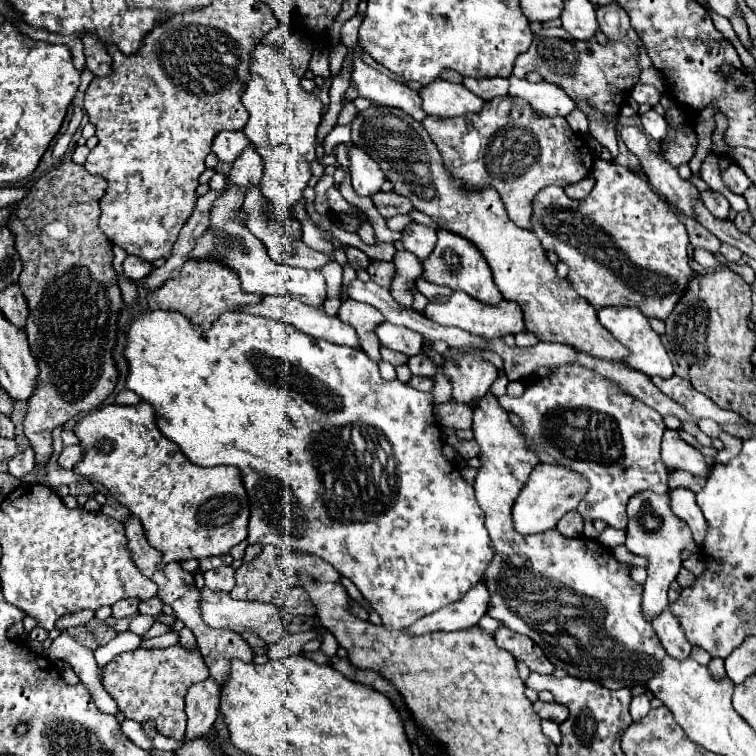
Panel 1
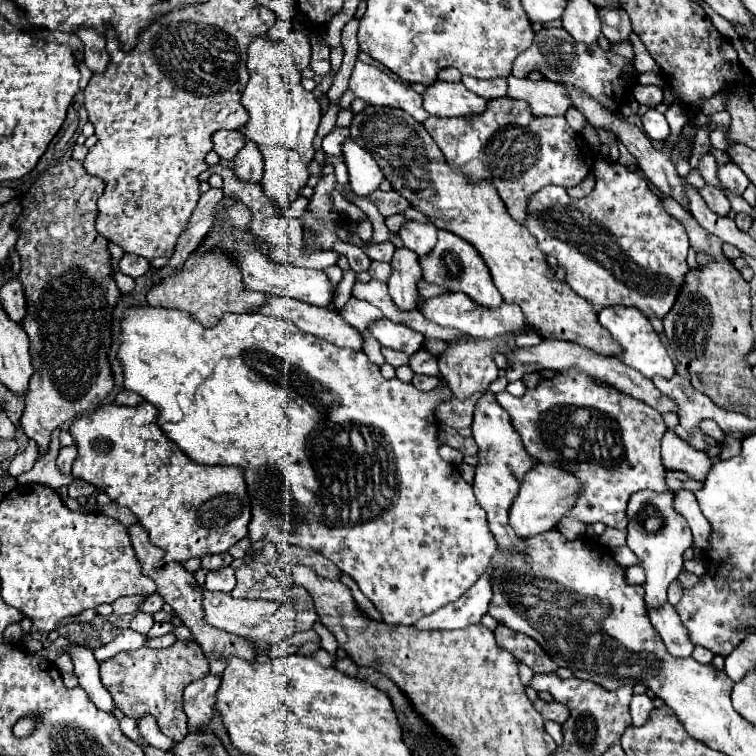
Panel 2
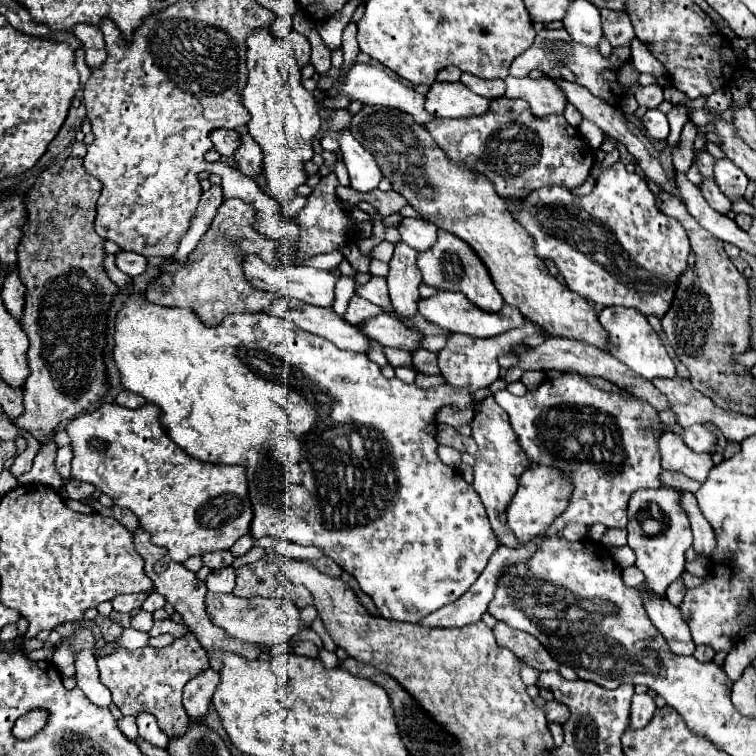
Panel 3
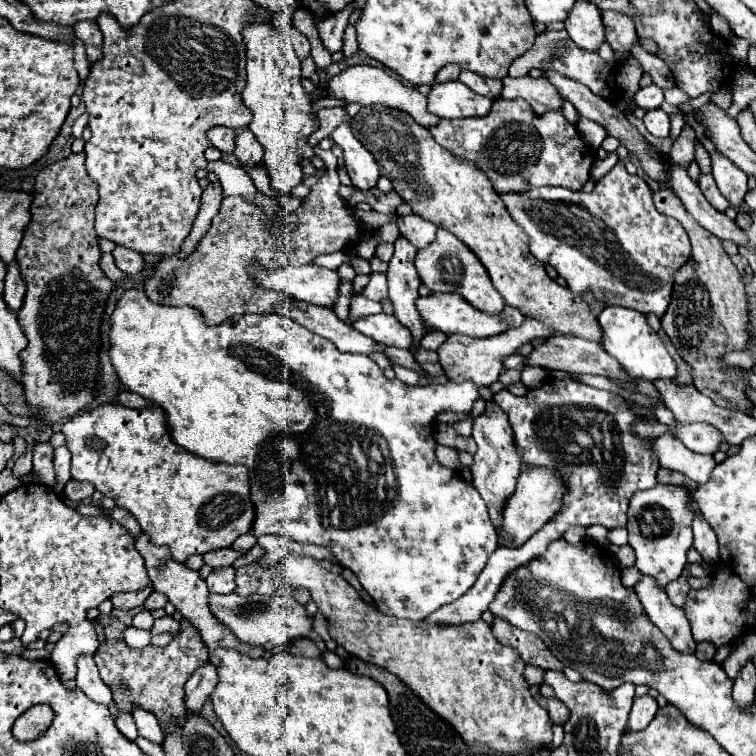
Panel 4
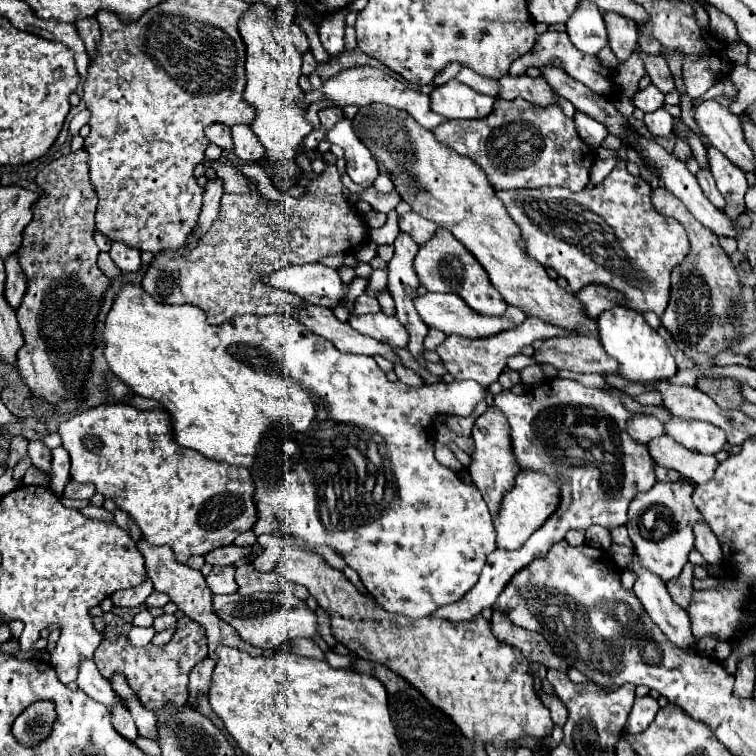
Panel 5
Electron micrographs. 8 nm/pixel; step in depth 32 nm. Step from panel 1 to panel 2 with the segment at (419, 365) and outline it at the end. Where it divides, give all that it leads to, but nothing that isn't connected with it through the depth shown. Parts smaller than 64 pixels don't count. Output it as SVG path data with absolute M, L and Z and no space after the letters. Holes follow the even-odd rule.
M424 348L410 356L410 368L414 374L426 374L426 376L438 376L440 374L436 358Z

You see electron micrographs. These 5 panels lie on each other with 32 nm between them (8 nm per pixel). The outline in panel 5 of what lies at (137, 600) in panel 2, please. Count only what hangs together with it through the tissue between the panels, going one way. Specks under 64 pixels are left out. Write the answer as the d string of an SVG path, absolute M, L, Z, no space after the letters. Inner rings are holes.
M146 578L144 584L140 584L138 588L130 588L130 590L120 590L116 594L112 594L112 602L114 606L126 606L126 608L134 608L144 604L144 600L154 592L150 578Z

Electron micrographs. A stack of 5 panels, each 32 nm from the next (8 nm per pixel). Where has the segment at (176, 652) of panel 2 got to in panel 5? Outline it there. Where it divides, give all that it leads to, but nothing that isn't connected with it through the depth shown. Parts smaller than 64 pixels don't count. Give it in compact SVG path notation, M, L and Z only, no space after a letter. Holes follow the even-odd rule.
M184 616L184 618L180 618L174 638L166 646L148 644L144 648L136 648L136 646L128 644L126 636L118 636L114 640L106 638L96 648L94 662L106 680L110 680L112 674L120 672L126 678L126 682L130 684L130 688L134 690L140 704L146 706L148 710L158 712L166 704L172 704L176 710L186 704L186 700L188 700L188 690L186 690L188 674L206 656L208 656L208 648L206 648L206 638L204 638L202 626Z

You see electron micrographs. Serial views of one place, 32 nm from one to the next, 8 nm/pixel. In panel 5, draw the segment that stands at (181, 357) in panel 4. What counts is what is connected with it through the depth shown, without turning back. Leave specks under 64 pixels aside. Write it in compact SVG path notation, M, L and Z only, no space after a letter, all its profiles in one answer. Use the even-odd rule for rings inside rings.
M122 286L120 294L116 296L116 302L106 318L106 330L104 330L104 356L112 368L112 372L124 380L126 386L138 396L158 400L166 412L170 414L172 426L174 426L174 440L184 446L192 448L198 454L220 460L226 464L244 466L250 470L254 480L254 502L258 508L258 520L254 524L254 534L290 534L306 544L328 544L338 552L344 562L354 568L368 590L368 594L382 606L386 612L408 616L408 618L424 618L436 612L440 606L460 600L476 582L480 576L480 570L486 562L486 556L496 550L496 530L492 530L492 518L486 508L484 498L476 490L476 486L464 484L456 472L442 466L434 458L434 438L432 438L432 418L440 414L442 410L449 410L453 415L467 417L474 411L474 406L484 400L484 388L476 384L474 380L462 380L462 382L448 382L448 384L424 384L420 388L406 386L402 382L390 382L386 374L378 368L372 356L356 356L356 354L344 354L338 352L332 342L326 338L318 338L306 326L296 322L294 318L286 314L270 314L270 316L256 316L256 314L244 314L236 316L220 326L210 326L206 322L206 316L200 308L192 304L182 306L170 306L170 304L158 304L154 302L142 286ZM276 518L282 518L280 524L274 524Z

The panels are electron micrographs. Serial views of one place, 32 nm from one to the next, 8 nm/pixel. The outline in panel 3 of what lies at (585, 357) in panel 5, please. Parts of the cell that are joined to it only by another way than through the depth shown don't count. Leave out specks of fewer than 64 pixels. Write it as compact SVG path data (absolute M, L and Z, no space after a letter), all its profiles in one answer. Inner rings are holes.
M546 338L540 346L528 348L526 352L518 354L518 364L512 366L506 372L506 375L501 378L504 378L506 383L516 382L516 380L520 380L520 376L526 370L564 370L564 372L580 372L584 376L598 376L598 378L610 380L612 384L616 384L618 388L626 390L634 398L640 398L640 400L648 402L658 412L670 408L668 400L664 400L664 396L656 390L656 386L650 380L640 378L638 374L632 374L632 370L628 370L620 360L612 358L612 354L606 354L606 352L594 348L594 346L586 346L584 342L578 342L578 340L570 340L570 338Z

